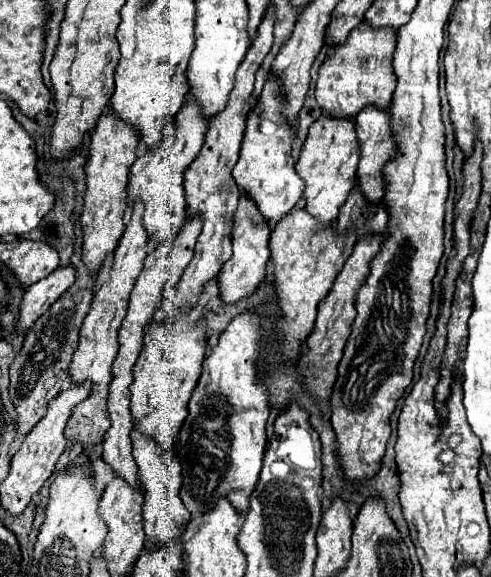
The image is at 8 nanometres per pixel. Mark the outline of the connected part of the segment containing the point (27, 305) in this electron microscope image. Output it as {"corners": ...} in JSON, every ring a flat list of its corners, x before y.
{"corners":[[68,265,64,269,56,269,48,277,30,285,20,303,16,335,26,333,34,325,34,321,42,313,48,311,50,303,54,303,54,299,58,299,58,295,62,295,62,291,66,291,66,287,70,287,70,283,74,283,74,269]]}

